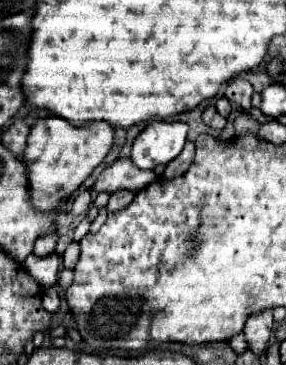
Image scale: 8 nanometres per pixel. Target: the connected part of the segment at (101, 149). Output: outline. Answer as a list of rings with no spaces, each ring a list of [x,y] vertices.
[[[53,114],[37,118],[31,126],[27,148],[23,152],[23,158],[29,166],[29,188],[33,206],[39,210],[57,208],[57,204],[63,198],[71,196],[85,182],[85,178],[103,162],[113,146],[113,138],[115,128],[105,120],[77,128]]]

